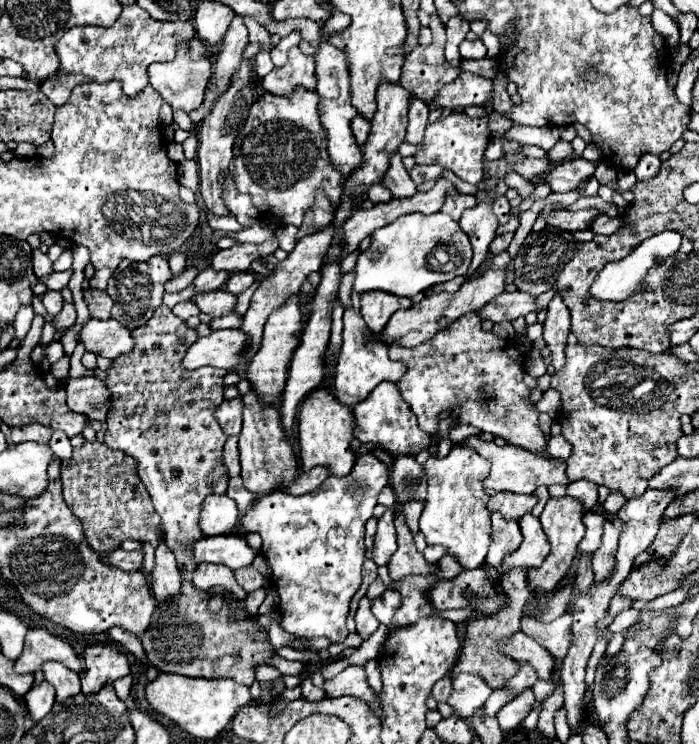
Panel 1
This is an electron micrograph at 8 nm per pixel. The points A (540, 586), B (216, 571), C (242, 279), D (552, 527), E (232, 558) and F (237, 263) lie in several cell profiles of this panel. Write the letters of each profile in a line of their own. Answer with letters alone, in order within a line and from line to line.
A D
B
C
E
F

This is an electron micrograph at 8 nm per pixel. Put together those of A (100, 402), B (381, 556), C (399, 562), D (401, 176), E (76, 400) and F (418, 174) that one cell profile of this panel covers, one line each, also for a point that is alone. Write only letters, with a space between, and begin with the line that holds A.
A E
B
C
D
F

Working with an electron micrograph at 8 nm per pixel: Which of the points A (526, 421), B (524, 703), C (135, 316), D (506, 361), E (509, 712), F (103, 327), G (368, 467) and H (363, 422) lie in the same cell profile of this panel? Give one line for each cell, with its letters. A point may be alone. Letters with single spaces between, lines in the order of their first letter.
A D
B E
C
F
G
H

